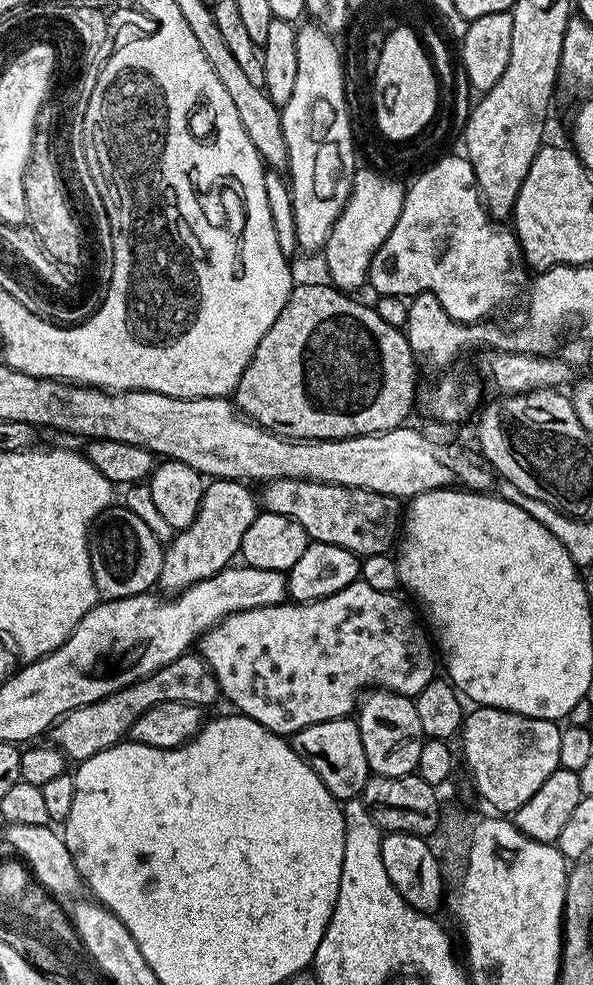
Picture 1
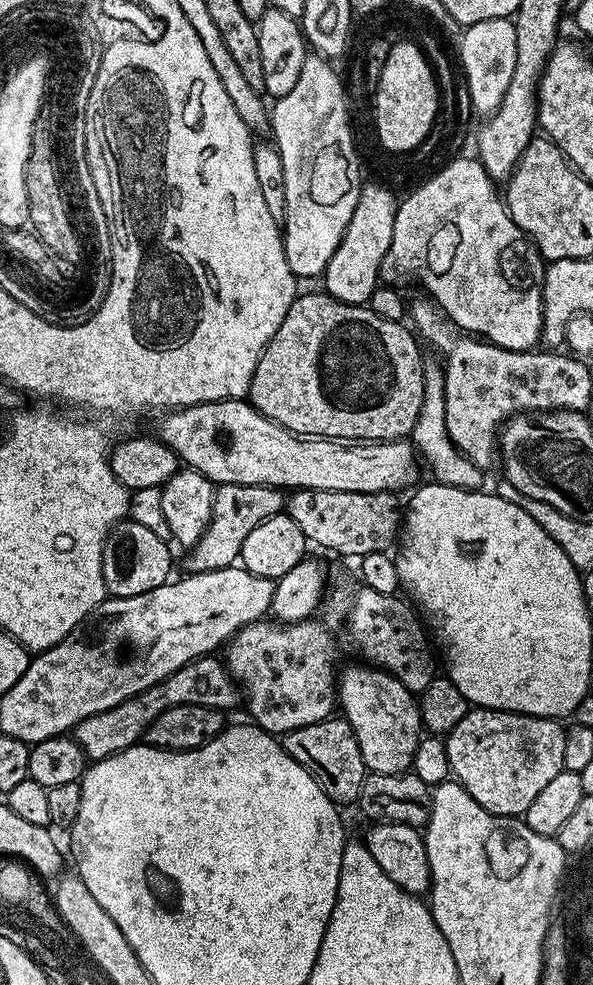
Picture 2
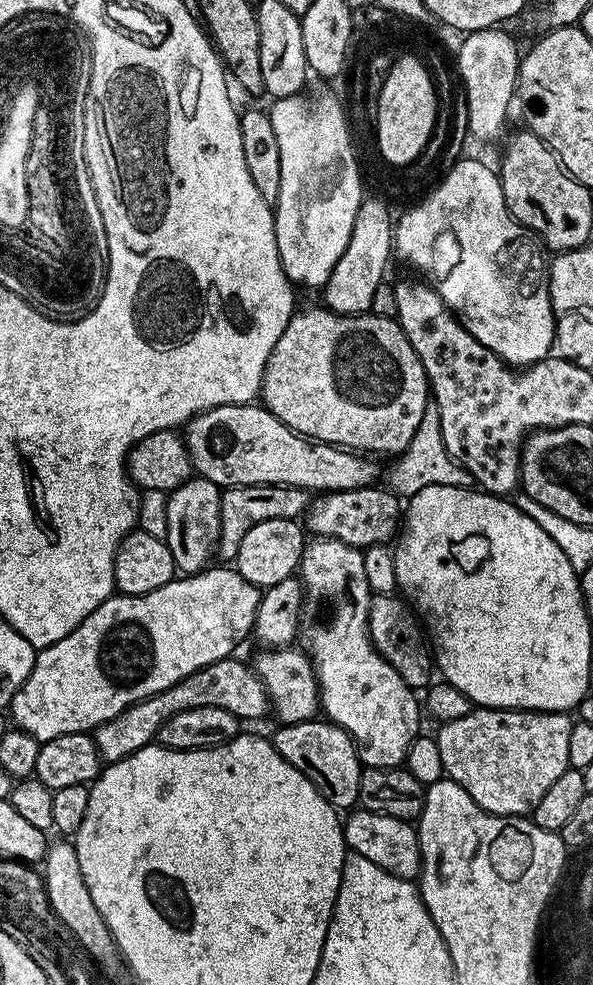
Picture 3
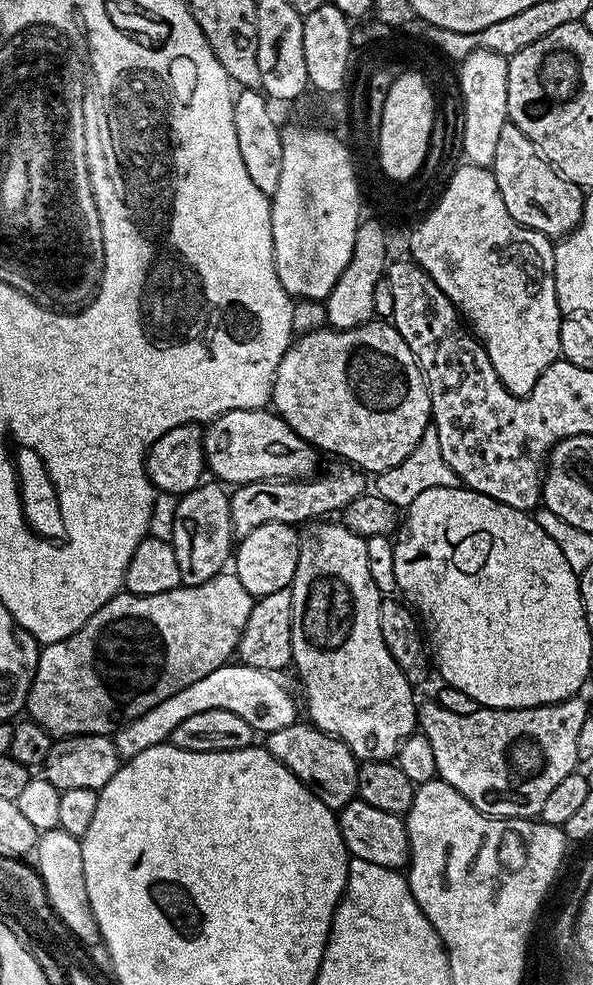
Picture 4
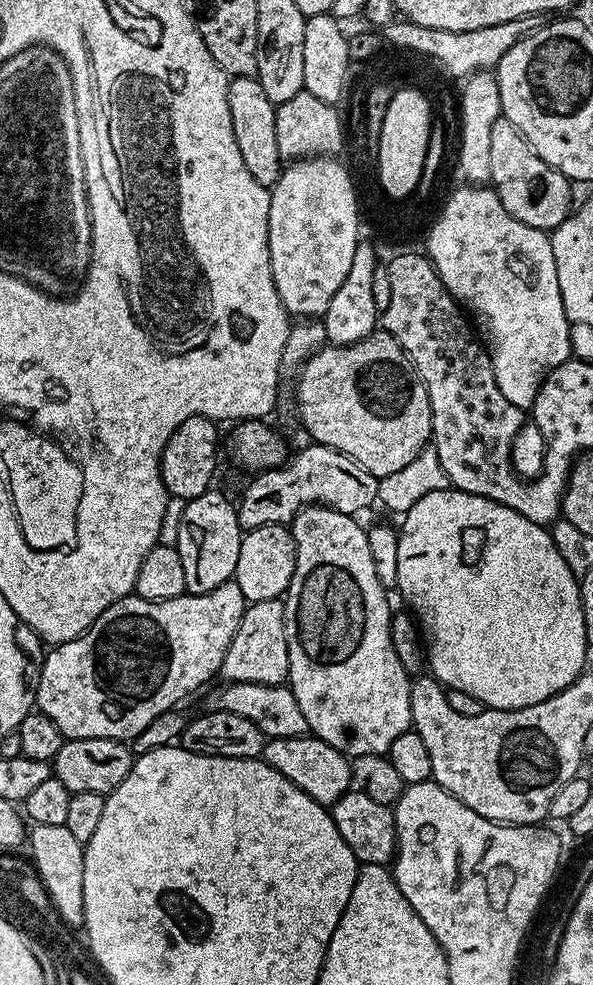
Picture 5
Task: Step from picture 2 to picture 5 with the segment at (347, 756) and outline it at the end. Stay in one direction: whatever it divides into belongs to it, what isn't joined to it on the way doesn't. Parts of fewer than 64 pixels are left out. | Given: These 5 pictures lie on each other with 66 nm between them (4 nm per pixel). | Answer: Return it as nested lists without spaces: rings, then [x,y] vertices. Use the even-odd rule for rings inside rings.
[[[311,734],[303,736],[273,736],[265,739],[262,759],[282,778],[290,778],[298,790],[310,794],[314,802],[331,806],[352,788],[352,761],[324,740]]]

